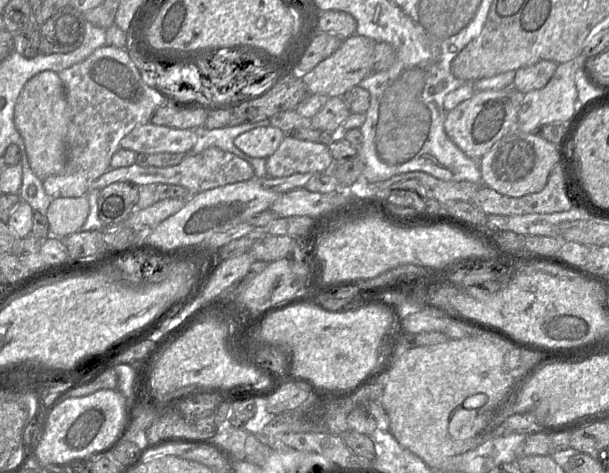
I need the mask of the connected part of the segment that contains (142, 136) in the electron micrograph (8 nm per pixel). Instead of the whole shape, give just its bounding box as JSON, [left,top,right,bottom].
[119,124,194,154]

